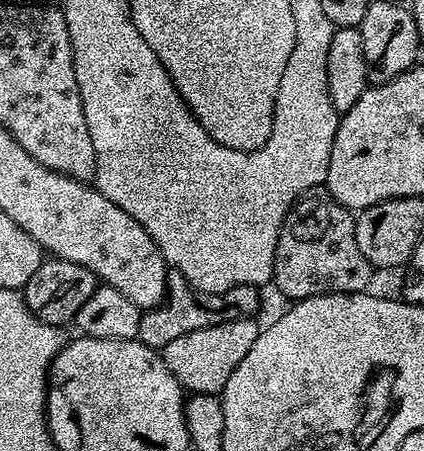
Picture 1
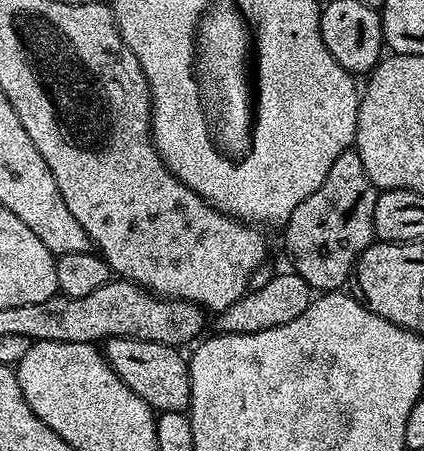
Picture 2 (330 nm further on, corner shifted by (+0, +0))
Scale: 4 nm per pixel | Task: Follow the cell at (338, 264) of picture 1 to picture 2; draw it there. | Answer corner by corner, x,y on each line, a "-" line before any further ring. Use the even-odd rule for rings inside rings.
349,150
343,152
338,158
334,158
334,162
330,166
328,176
322,182
322,186
318,186
318,190
314,190
314,194
310,194
302,202
298,202
298,206
294,206
294,210
288,215
284,228
284,244
288,247
288,256
292,259
291,267
304,279
306,283
314,290
319,290
321,293
334,292
345,287
344,283
349,283
350,277
353,275
356,260
359,256
368,249
369,244
373,243
374,233
372,231
372,215
374,214
374,206
378,189
374,182
370,182
370,174
366,174
366,166
362,164
362,158
356,151

